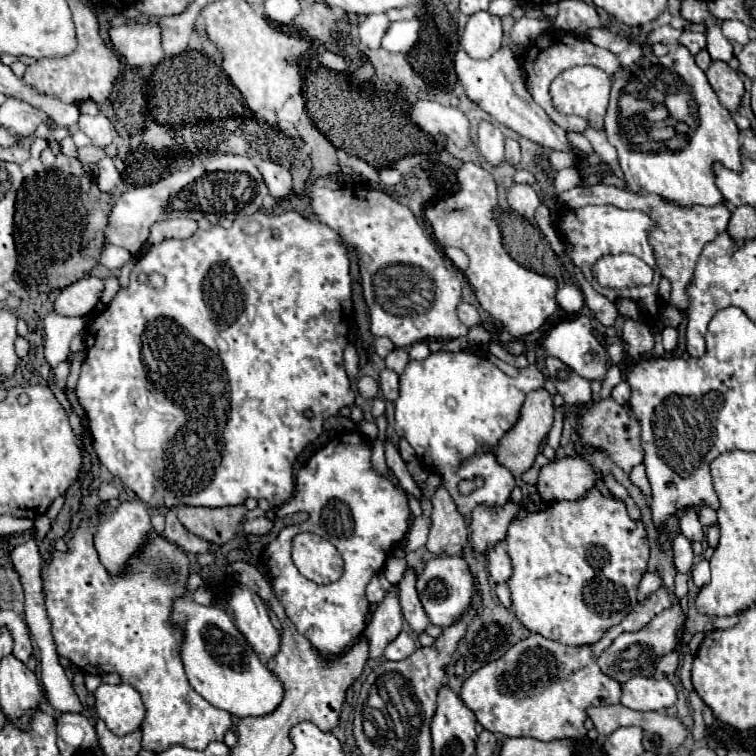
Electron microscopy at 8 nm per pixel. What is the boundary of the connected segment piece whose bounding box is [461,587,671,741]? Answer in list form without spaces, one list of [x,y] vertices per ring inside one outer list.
[[[661,587],[635,607],[617,627],[609,629],[595,645],[567,647],[543,635],[529,635],[515,643],[503,657],[473,673],[461,687],[463,703],[491,733],[503,737],[533,737],[539,741],[583,739],[587,707],[615,705],[621,699],[621,683],[603,675],[597,657],[623,631],[639,631],[663,609],[671,607],[669,589]]]

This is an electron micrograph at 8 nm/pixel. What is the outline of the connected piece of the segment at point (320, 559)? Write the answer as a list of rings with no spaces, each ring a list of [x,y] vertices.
[[[299,533],[293,541],[293,561],[301,575],[327,585],[341,577],[343,559],[337,549],[315,533]]]

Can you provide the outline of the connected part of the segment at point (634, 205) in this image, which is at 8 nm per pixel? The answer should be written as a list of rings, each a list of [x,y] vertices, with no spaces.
[[[597,183],[593,187],[577,185],[571,191],[561,193],[559,199],[573,209],[585,207],[585,205],[615,205],[619,209],[637,209],[637,211],[643,211],[645,215],[649,215],[655,223],[655,231],[649,233],[649,243],[655,251],[655,259],[657,259],[657,267],[661,269],[661,275],[671,281],[671,305],[675,305],[679,309],[685,309],[689,305],[689,299],[685,295],[685,287],[693,279],[695,263],[697,263],[705,243],[713,241],[719,231],[725,231],[727,223],[731,219],[731,213],[723,203],[715,205],[715,207],[703,207],[703,205],[681,207],[681,205],[667,201],[655,193],[639,195],[639,193],[633,193],[629,189],[609,187],[605,183]]]

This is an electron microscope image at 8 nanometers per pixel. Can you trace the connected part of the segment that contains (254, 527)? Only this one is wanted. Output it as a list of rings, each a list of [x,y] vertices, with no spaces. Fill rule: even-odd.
[[[257,517],[257,519],[247,519],[243,523],[243,533],[245,535],[265,535],[269,533],[273,523],[267,517]]]

